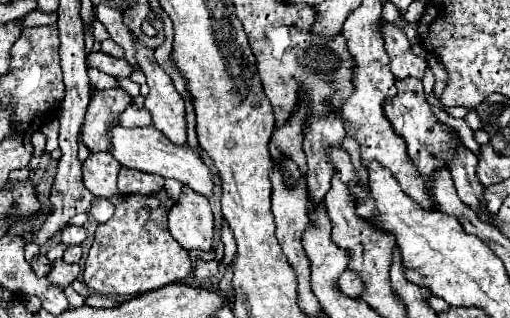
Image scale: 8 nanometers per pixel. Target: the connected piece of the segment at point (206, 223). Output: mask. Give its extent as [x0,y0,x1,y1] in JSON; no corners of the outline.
[169,185,213,251]

